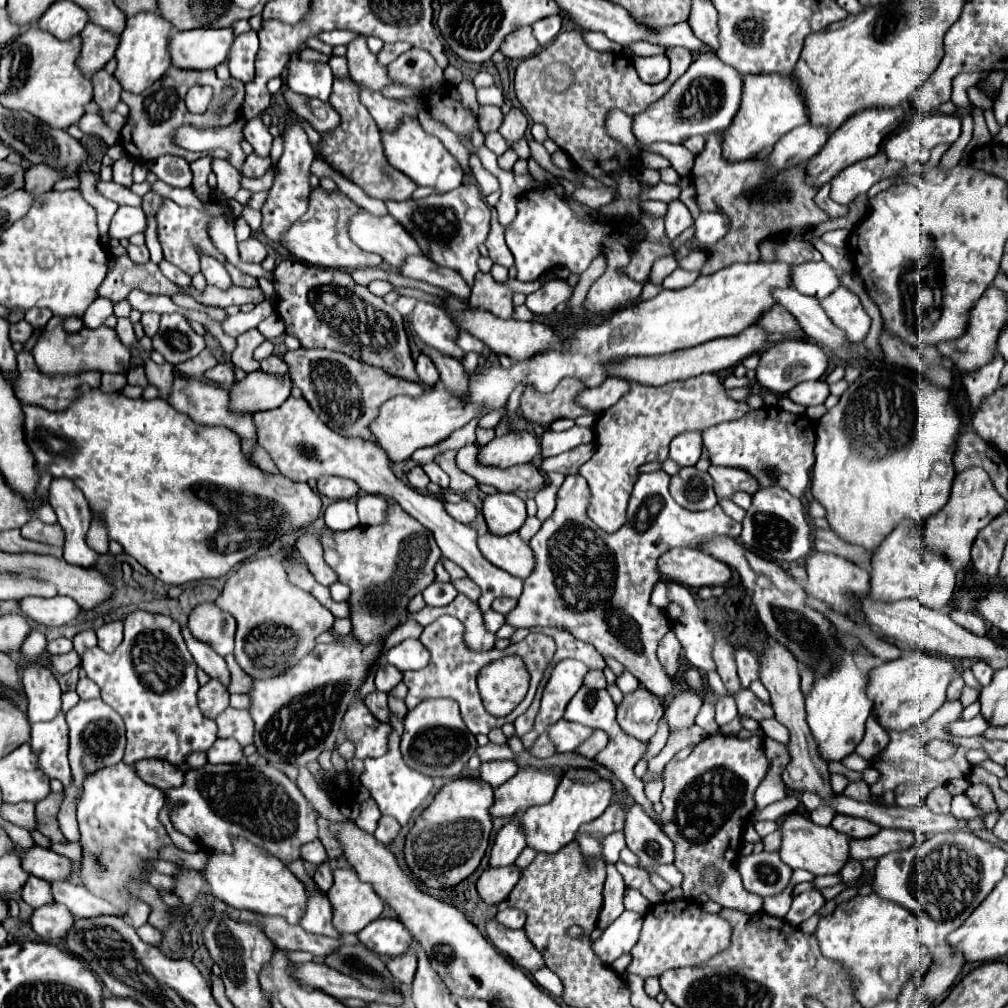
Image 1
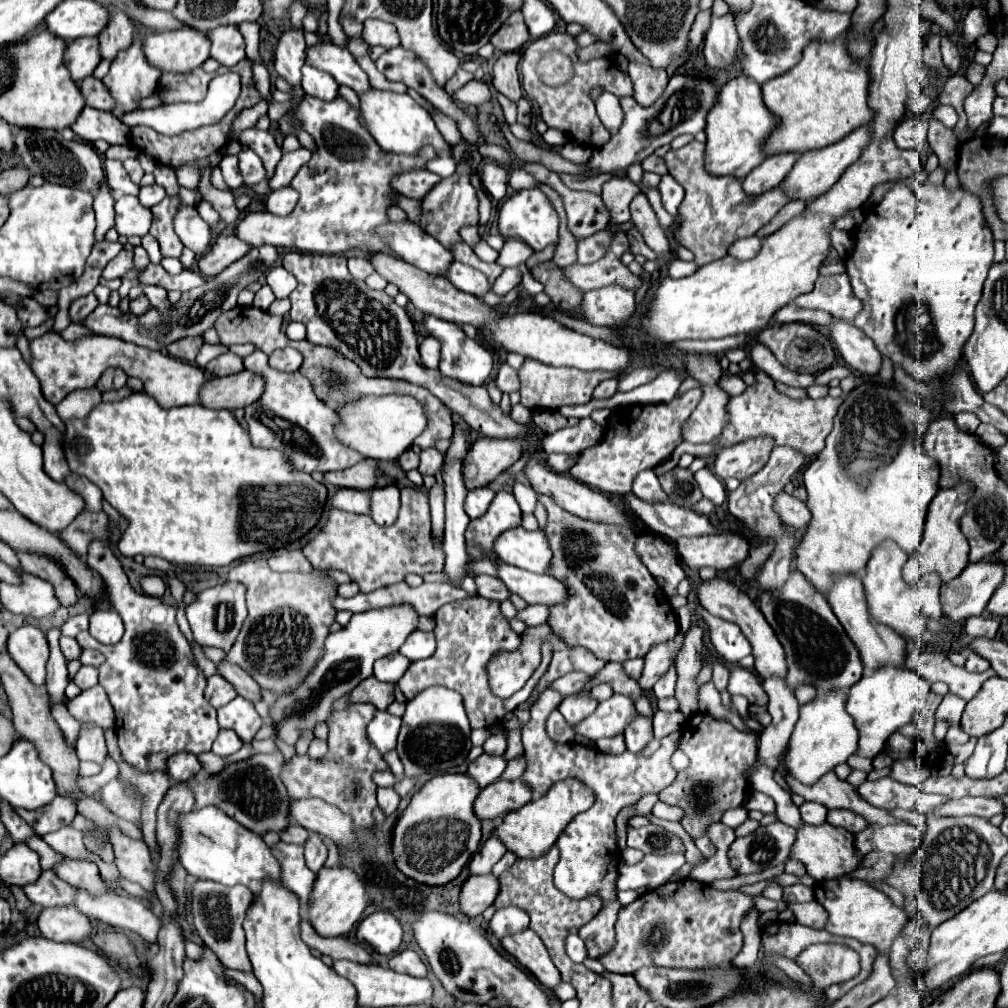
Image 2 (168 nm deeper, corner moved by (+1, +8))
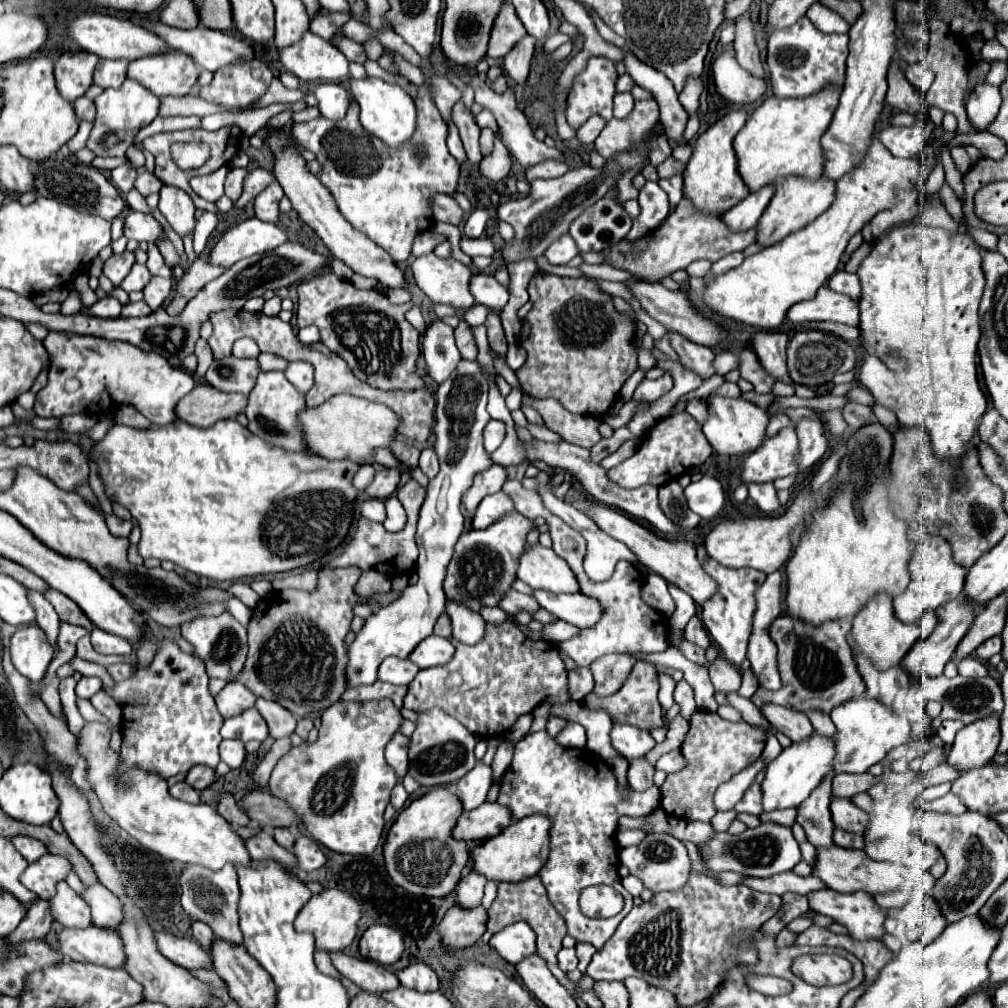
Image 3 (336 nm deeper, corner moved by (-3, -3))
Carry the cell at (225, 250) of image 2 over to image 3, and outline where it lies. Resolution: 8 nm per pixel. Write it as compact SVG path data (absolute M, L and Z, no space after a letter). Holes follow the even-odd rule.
M200 257L192 263L190 271L176 283L176 293L192 299L206 283L214 281L216 277L220 277L226 269L220 265L212 265L208 261L208 257Z

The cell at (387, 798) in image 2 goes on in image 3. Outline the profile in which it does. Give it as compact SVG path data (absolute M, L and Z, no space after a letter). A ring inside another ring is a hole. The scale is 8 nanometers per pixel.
M398 781L398 785L392 789L392 797L390 797L390 803L392 803L392 807L396 809L396 811L400 811L402 807L404 807L404 803L406 803L406 799L408 799L408 793L404 791L404 787L402 787L402 783Z

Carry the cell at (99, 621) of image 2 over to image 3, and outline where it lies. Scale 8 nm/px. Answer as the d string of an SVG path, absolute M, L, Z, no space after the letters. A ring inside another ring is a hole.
M98 627L90 633L90 637L92 637L92 647L102 655L126 655L126 653L132 653L132 645L126 639L122 639L118 635L112 635L112 633L106 633L106 631L98 629Z

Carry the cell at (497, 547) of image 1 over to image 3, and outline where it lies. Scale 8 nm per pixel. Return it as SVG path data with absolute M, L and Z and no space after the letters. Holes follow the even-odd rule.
M536 543L526 545L518 559L516 577L532 589L546 589L556 593L576 593L578 583L570 567L552 549Z

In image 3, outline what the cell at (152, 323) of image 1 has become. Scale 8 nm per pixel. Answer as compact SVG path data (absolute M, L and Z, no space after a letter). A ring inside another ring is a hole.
M138 301L138 303L128 303L122 307L122 315L124 317L144 317L144 315L150 315L152 309L144 303L144 301Z

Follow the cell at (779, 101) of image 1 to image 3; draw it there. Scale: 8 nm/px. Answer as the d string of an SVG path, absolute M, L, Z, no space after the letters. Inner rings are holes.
M744 107L734 109L722 119L718 119L710 129L706 129L694 143L694 153L684 171L684 193L692 201L696 201L696 207L700 207L702 211L724 213L750 193L738 171L738 157L734 151L734 137L742 131L746 121L748 111Z

